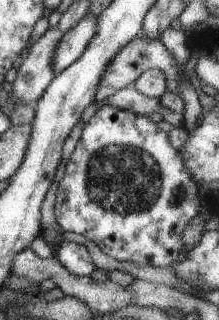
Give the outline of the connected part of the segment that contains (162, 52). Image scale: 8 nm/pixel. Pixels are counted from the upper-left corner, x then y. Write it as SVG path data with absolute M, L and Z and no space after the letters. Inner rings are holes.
M134 36L130 42L126 42L126 44L112 56L112 62L110 62L108 68L104 70L104 74L102 74L102 78L100 78L100 84L98 84L98 90L96 90L96 94L94 94L95 102L101 103L102 100L114 95L119 89L123 89L128 86L128 84L133 83L142 72L151 68L160 70L164 76L166 76L167 92L178 92L180 76L178 76L178 66L174 64L174 58L170 56L170 52L162 46L159 39L142 40L142 38Z

